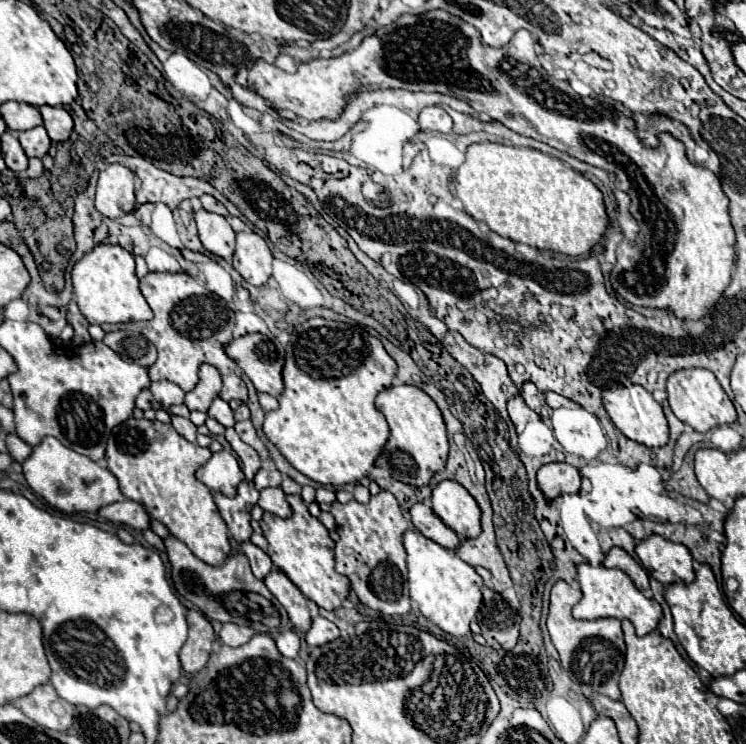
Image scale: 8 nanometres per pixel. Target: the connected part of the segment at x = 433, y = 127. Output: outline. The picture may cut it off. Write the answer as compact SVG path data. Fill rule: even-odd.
M425 107L419 113L419 125L421 125L421 131L439 131L449 135L453 121L441 107Z

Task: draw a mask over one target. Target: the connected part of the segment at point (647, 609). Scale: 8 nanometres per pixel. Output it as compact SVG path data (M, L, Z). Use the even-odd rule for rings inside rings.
M589 563L577 565L577 581L583 591L583 599L573 607L575 619L601 619L601 617L615 617L615 619L629 619L635 625L637 635L647 635L657 629L663 611L655 599L645 597L631 577L619 569L607 569L603 565L591 567Z

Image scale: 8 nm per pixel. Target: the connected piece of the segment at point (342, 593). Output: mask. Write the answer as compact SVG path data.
M287 495L287 501L291 505L291 517L281 519L271 513L263 513L261 529L265 539L269 541L269 557L277 569L281 569L301 591L307 599L315 601L321 609L335 611L343 605L343 601L349 595L351 581L347 575L339 575L335 571L335 543L329 537L327 527L313 517L307 511L307 503L301 499L301 495Z

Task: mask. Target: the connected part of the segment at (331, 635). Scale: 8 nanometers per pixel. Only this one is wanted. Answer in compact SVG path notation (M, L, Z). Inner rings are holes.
M315 617L311 623L311 629L305 633L305 641L309 645L323 645L327 641L333 641L339 637L339 629L335 623L323 619L323 617Z

